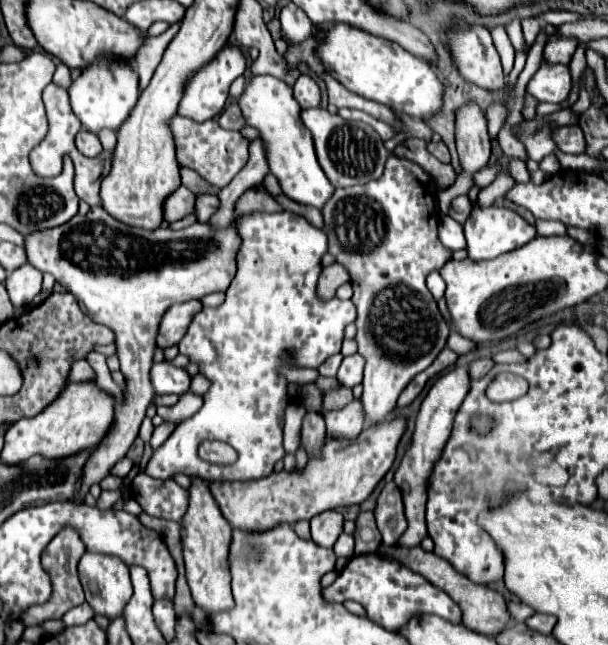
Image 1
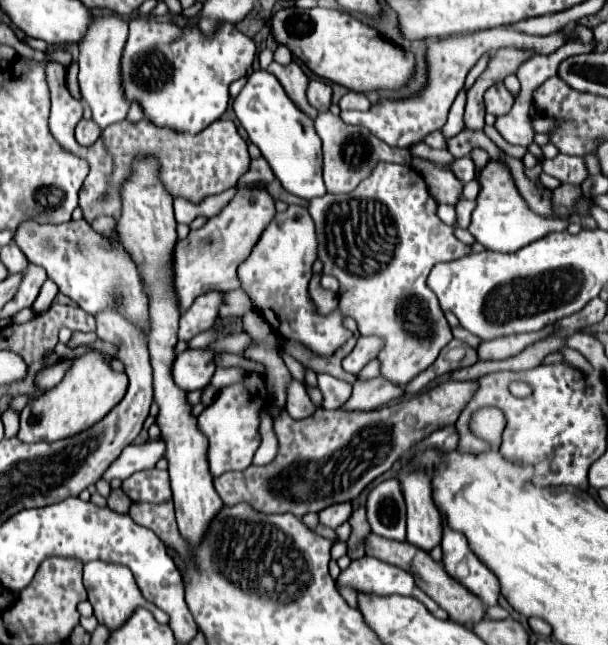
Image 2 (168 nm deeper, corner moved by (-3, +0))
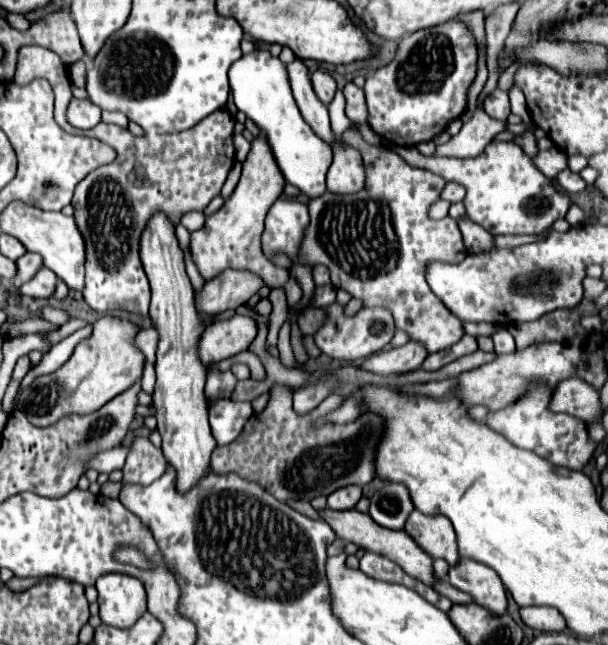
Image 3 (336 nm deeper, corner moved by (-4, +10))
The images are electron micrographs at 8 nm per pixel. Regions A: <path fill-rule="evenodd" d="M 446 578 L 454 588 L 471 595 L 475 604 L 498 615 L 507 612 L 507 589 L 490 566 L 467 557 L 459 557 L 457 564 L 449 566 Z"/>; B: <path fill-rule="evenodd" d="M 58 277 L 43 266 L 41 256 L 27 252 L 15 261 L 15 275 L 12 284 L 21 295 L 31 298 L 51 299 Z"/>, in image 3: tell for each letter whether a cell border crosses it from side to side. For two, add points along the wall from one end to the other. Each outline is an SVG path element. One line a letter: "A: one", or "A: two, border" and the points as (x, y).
A: one
B: two, border (42, 264), (31, 278), (19, 289)

